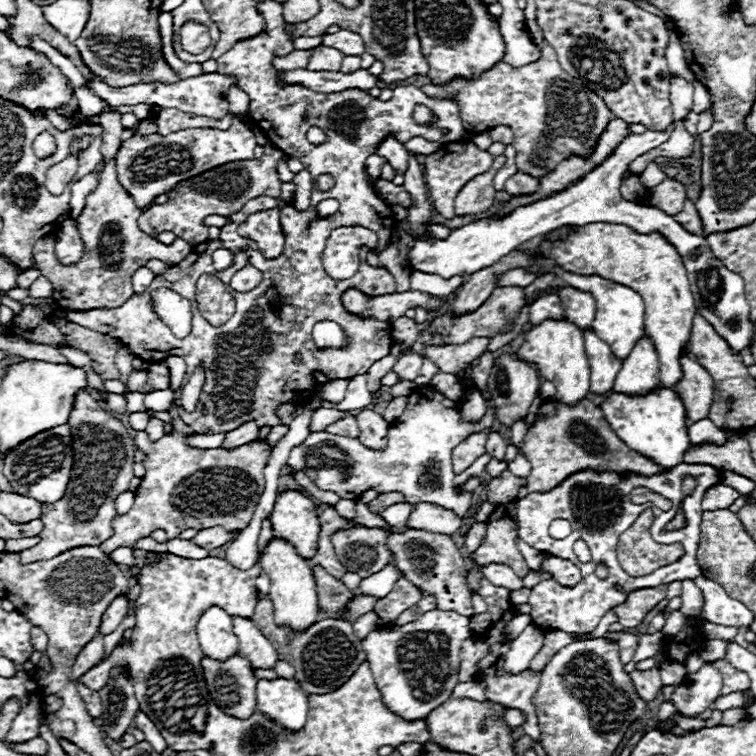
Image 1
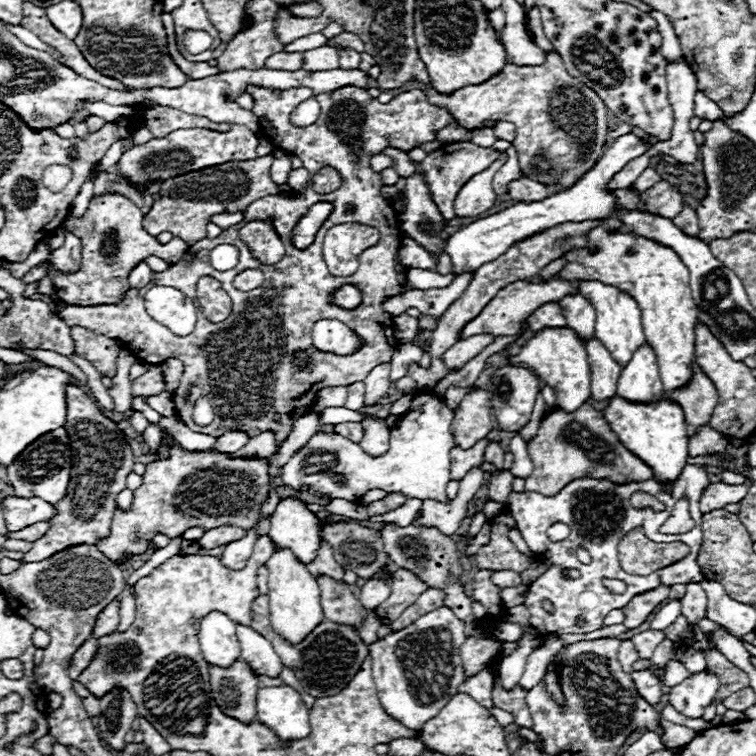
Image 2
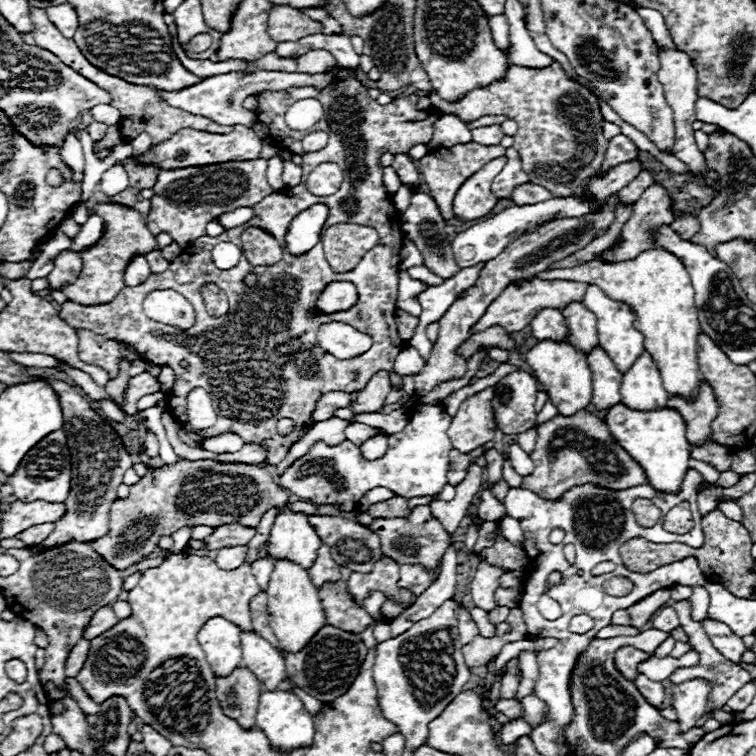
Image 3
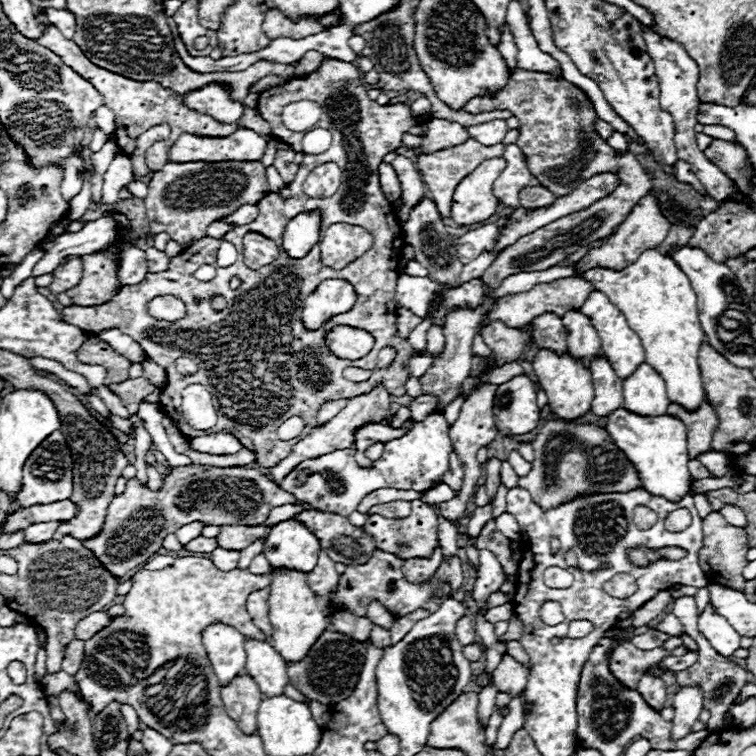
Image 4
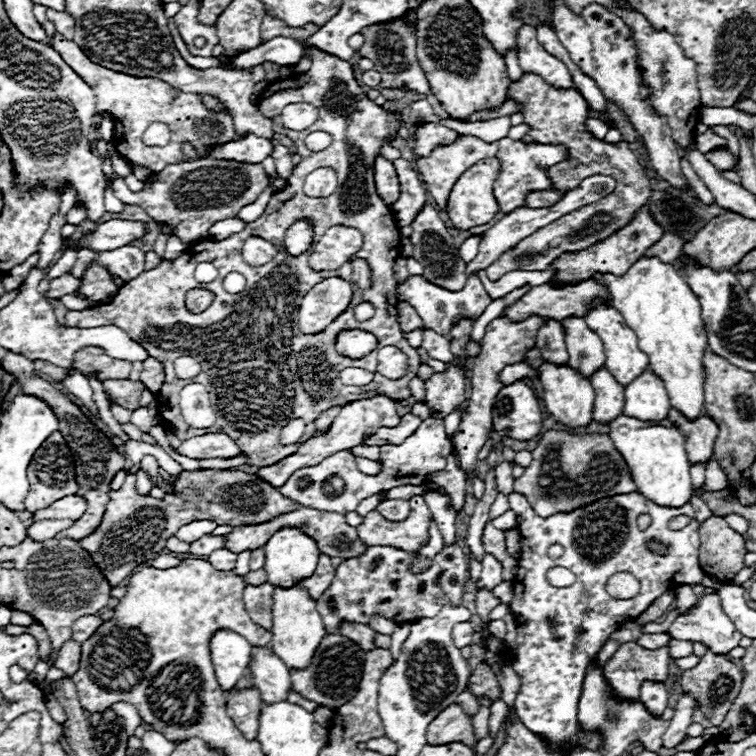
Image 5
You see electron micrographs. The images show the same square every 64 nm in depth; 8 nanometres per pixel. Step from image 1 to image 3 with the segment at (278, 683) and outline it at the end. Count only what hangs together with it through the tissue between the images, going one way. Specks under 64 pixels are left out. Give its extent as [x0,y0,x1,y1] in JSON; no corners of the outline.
[256,690,314,752]

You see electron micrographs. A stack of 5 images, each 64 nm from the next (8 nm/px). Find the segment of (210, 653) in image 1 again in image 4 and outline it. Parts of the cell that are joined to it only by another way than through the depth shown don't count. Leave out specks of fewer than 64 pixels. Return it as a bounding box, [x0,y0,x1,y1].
[202,624,246,686]

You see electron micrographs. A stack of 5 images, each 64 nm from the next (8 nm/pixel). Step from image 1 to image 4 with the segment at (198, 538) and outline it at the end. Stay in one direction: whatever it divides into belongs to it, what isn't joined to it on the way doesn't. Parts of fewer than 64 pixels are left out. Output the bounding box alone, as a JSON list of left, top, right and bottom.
[218,526,272,550]

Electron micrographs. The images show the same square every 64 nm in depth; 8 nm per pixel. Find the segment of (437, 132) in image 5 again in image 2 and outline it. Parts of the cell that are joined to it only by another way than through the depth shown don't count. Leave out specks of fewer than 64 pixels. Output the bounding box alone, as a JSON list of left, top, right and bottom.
[436,124,472,144]

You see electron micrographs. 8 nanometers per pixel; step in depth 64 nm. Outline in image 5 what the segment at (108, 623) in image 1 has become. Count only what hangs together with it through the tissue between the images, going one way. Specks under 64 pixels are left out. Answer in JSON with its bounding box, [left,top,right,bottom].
[72,614,102,642]

